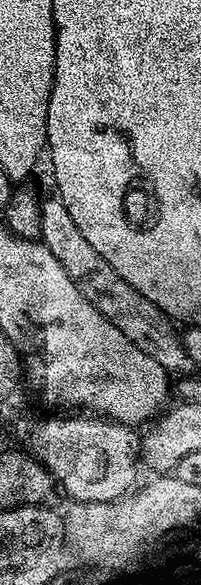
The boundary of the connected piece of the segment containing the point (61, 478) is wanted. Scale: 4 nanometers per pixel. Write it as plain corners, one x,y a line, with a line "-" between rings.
68,414
65,420
28,420
24,425
21,426
20,432
20,444
19,447
23,449
28,456
30,456
33,460
38,461
42,467
46,468
52,479
56,481
59,491
61,493
64,492
69,496
72,500
77,500
80,504
88,504
84,506
112,506
117,502
123,501
120,500
124,495
128,492
128,487
131,486
132,483
136,480
136,464
138,468
138,461
140,460
140,445
142,443
141,437
139,435
135,436
133,429
128,427
125,424
117,424
113,420
109,420
107,418
97,418
92,414

